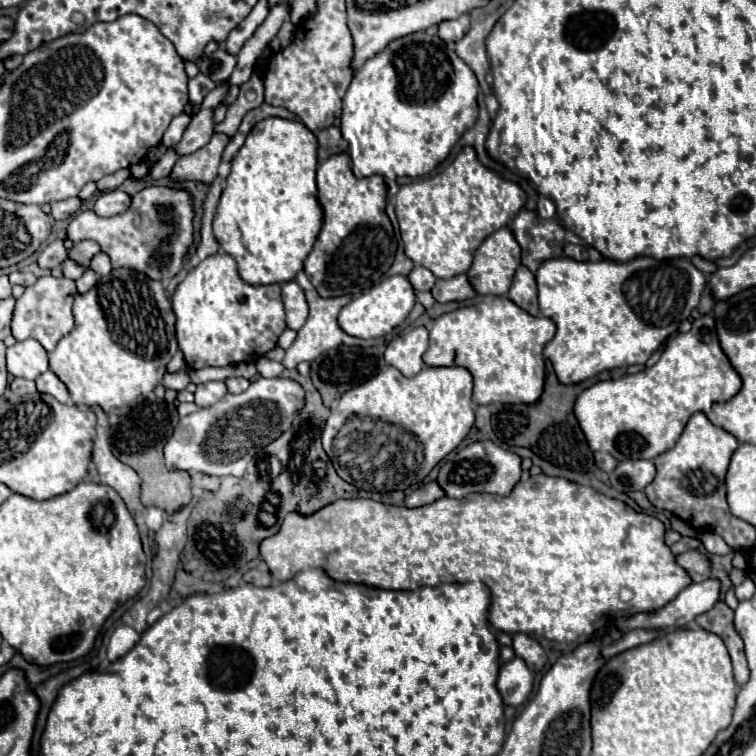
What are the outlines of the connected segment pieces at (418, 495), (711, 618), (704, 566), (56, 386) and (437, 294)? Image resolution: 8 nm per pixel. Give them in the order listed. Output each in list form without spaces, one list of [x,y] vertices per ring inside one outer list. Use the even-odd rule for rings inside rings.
[[[433,480],[433,482],[427,482],[427,484],[423,484],[421,488],[417,488],[413,494],[409,494],[409,496],[405,498],[405,504],[407,504],[409,508],[417,508],[417,506],[431,504],[431,502],[443,498],[443,496],[445,496],[443,488]]]
[[[719,600],[709,614],[701,614],[697,618],[697,624],[717,636],[723,638],[729,656],[733,660],[733,672],[735,672],[735,680],[737,684],[745,684],[745,680],[749,680],[749,668],[747,668],[747,660],[745,660],[745,650],[743,650],[743,640],[737,634],[735,626],[733,626],[733,610]]]
[[[689,550],[685,554],[679,554],[677,564],[683,570],[687,570],[687,574],[691,576],[693,582],[705,582],[709,578],[709,570],[711,570],[709,560],[703,554],[699,554],[697,550]]]
[[[51,370],[43,372],[43,374],[35,380],[35,384],[37,384],[37,390],[39,390],[41,394],[51,394],[53,398],[57,398],[57,400],[63,402],[63,404],[69,402],[69,392],[67,392],[65,384],[63,384]]]
[[[459,274],[449,280],[437,280],[431,294],[437,302],[463,302],[463,300],[469,300],[475,296],[475,292],[467,280],[467,274]]]

